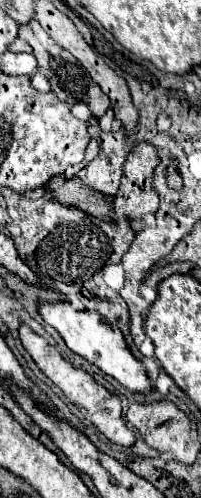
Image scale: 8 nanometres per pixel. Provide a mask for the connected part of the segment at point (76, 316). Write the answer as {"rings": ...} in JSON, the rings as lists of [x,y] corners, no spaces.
{"rings":[[[67,302],[39,304],[39,312],[41,312],[43,320],[59,332],[59,336],[65,340],[65,344],[71,352],[83,356],[87,362],[95,364],[101,372],[113,376],[131,394],[147,396],[153,392],[153,382],[147,376],[145,366],[131,354],[131,350],[127,348],[125,338],[117,326],[107,324],[97,312],[75,312]]]}

